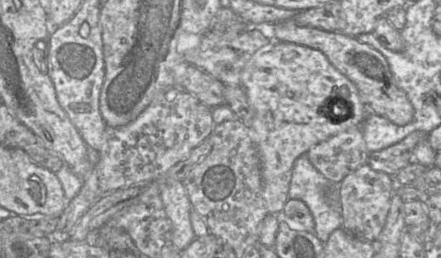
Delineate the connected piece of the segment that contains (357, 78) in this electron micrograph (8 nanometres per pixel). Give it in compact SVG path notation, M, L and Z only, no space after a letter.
M286 20L258 29L271 40L307 46L323 52L331 64L350 79L358 88L360 98L369 112L385 117L392 123L404 126L412 121L414 107L407 94L398 88L386 58L371 46L359 42L355 37L342 32L328 32L313 27L301 27Z

